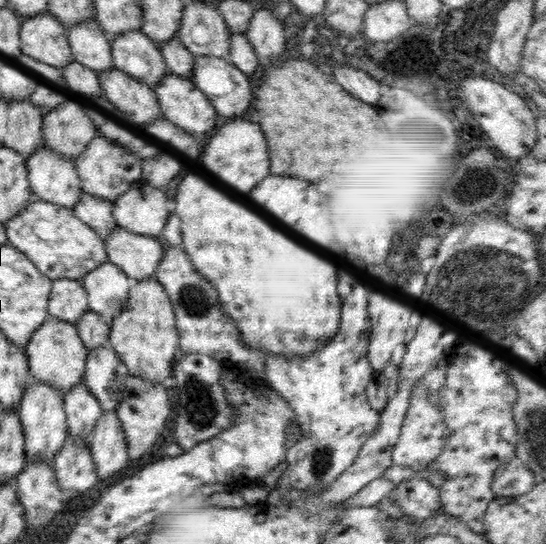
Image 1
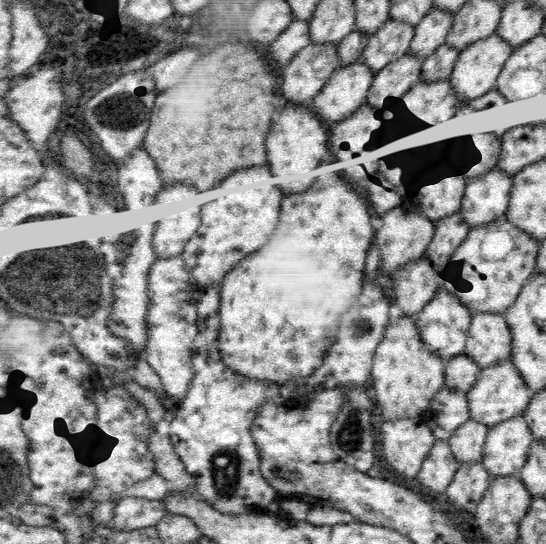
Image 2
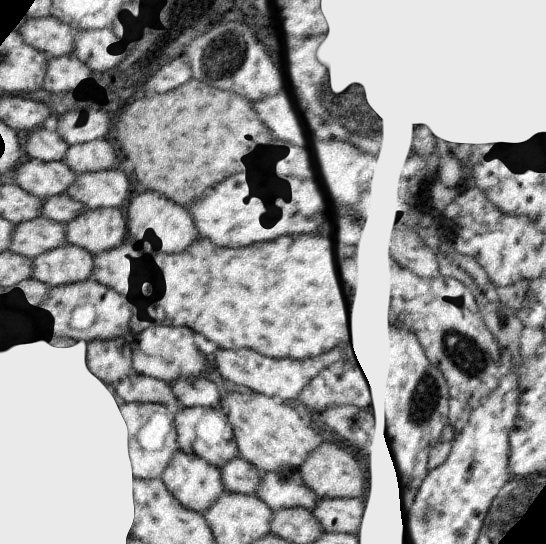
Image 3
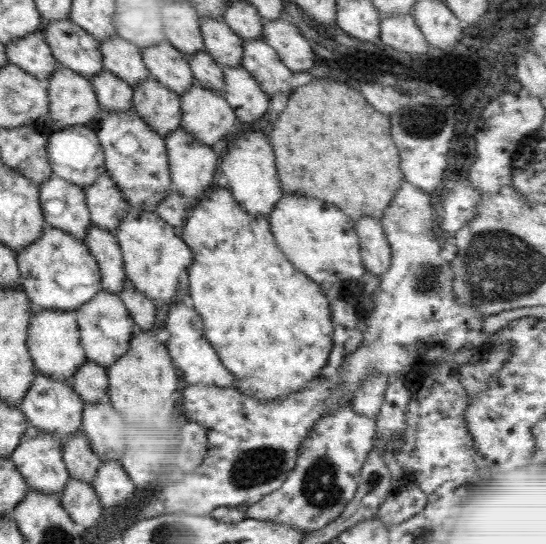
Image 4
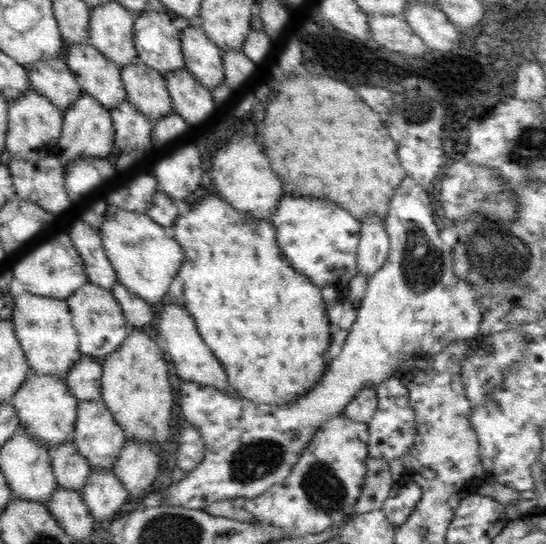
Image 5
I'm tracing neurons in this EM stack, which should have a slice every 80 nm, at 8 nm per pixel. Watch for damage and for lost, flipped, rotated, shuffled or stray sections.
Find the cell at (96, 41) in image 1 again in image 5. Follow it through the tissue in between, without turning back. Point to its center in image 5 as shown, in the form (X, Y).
(144, 88)

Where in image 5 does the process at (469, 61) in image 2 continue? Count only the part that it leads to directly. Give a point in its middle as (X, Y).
(88, 132)

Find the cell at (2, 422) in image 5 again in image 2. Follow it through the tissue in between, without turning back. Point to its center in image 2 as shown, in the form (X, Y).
(545, 411)

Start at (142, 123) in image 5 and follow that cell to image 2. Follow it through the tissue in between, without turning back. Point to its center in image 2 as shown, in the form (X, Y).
(439, 66)

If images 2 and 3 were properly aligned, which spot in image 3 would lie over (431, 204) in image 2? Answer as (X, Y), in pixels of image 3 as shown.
(115, 354)

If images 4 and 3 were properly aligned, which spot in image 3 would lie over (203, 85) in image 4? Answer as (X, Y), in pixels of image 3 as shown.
(84, 220)

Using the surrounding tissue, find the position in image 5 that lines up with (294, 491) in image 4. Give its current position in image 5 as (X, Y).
(297, 485)

